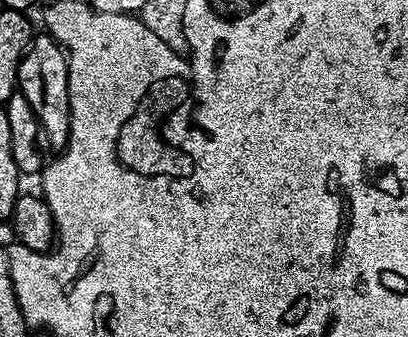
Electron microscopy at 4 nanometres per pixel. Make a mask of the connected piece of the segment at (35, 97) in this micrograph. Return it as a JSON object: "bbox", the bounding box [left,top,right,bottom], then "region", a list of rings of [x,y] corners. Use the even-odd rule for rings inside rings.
{"bbox":[18,32,71,152],"region":[[[46,32],[36,33],[31,45],[23,53],[19,65],[18,89],[29,100],[29,106],[39,121],[42,137],[55,152],[62,151],[71,135],[71,93],[69,93],[69,68],[67,51]]]}

